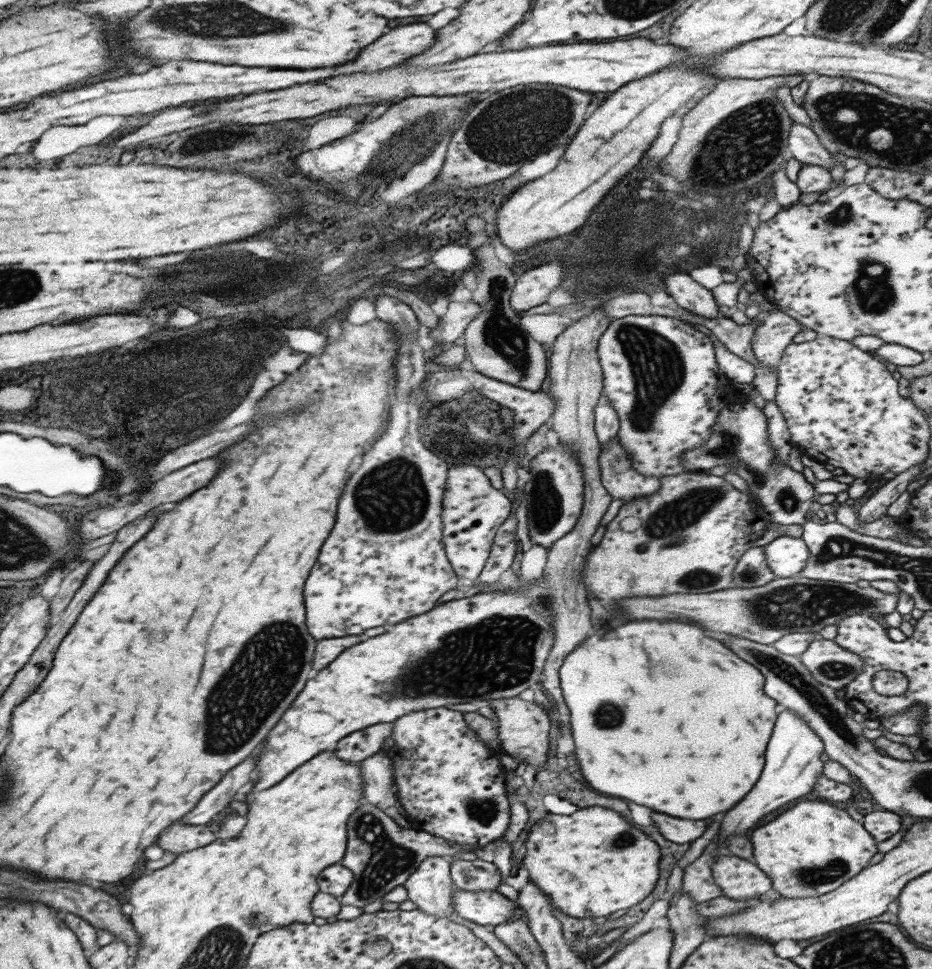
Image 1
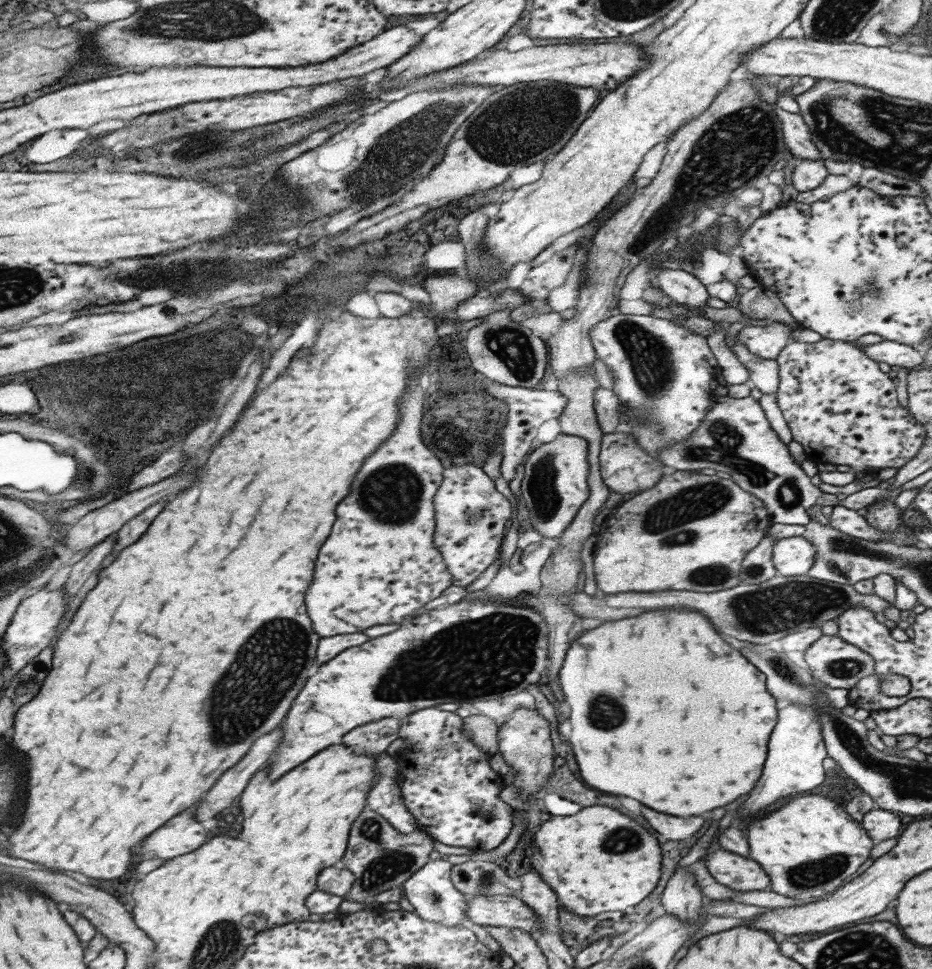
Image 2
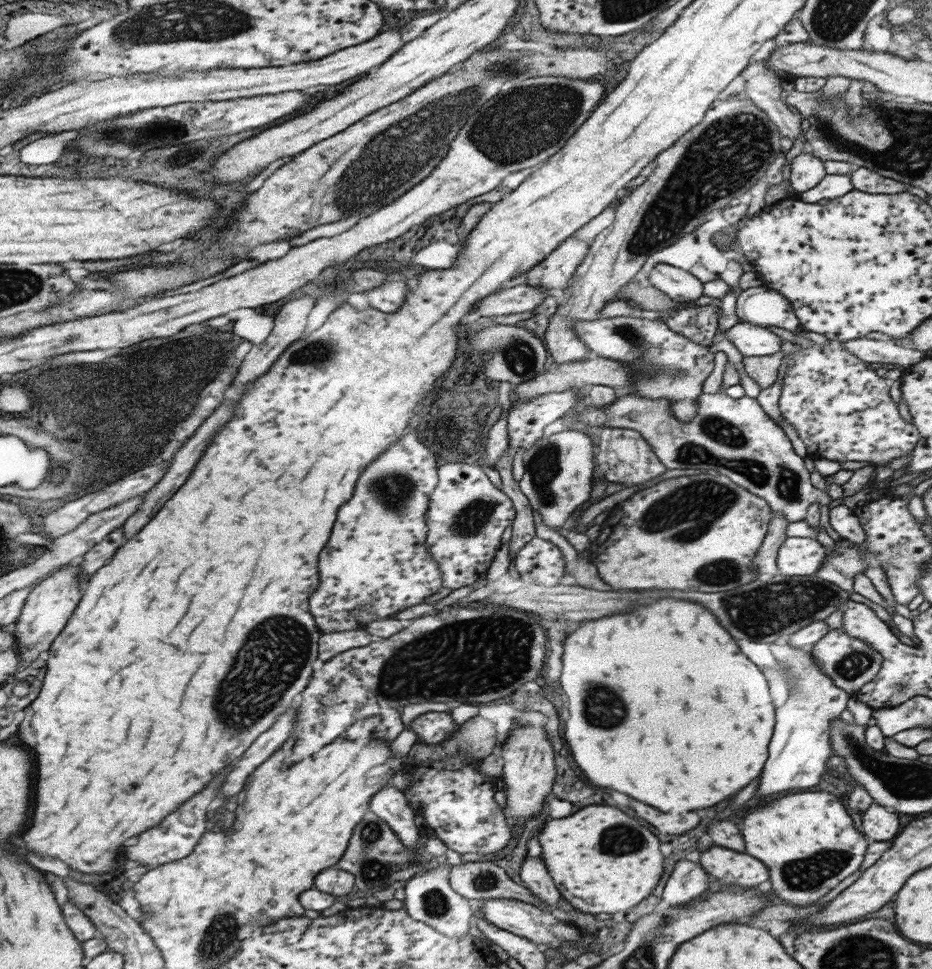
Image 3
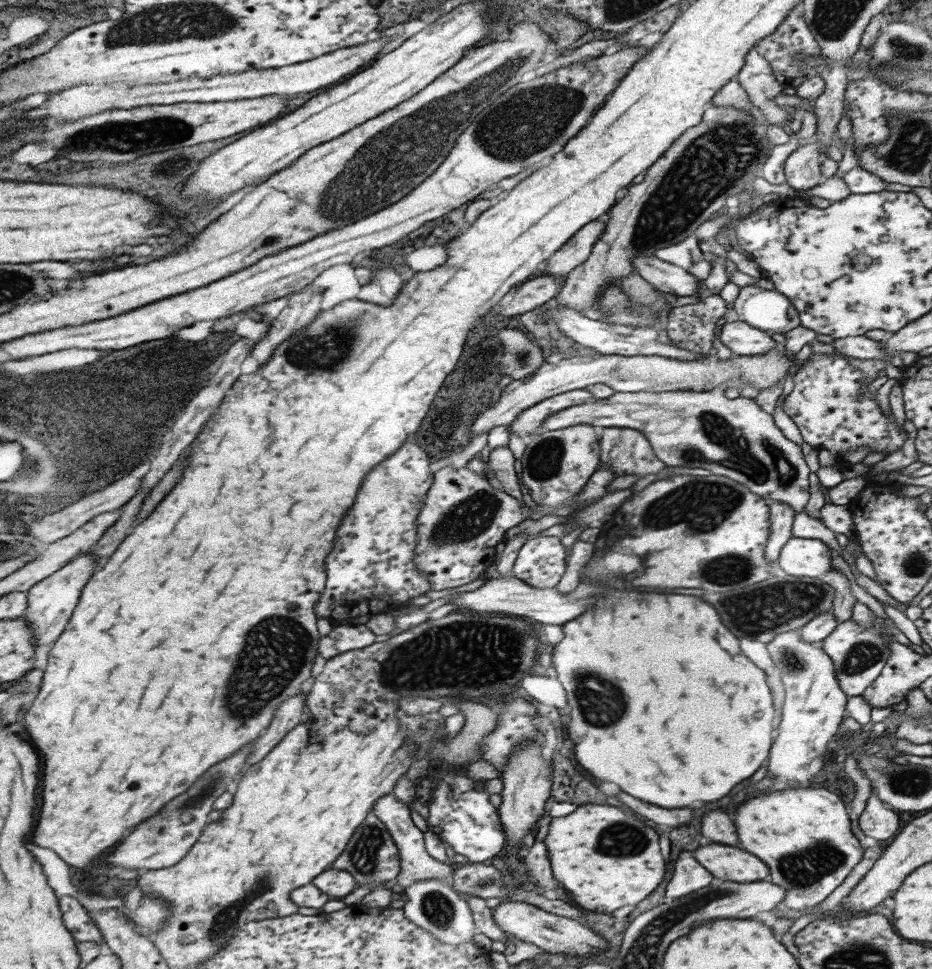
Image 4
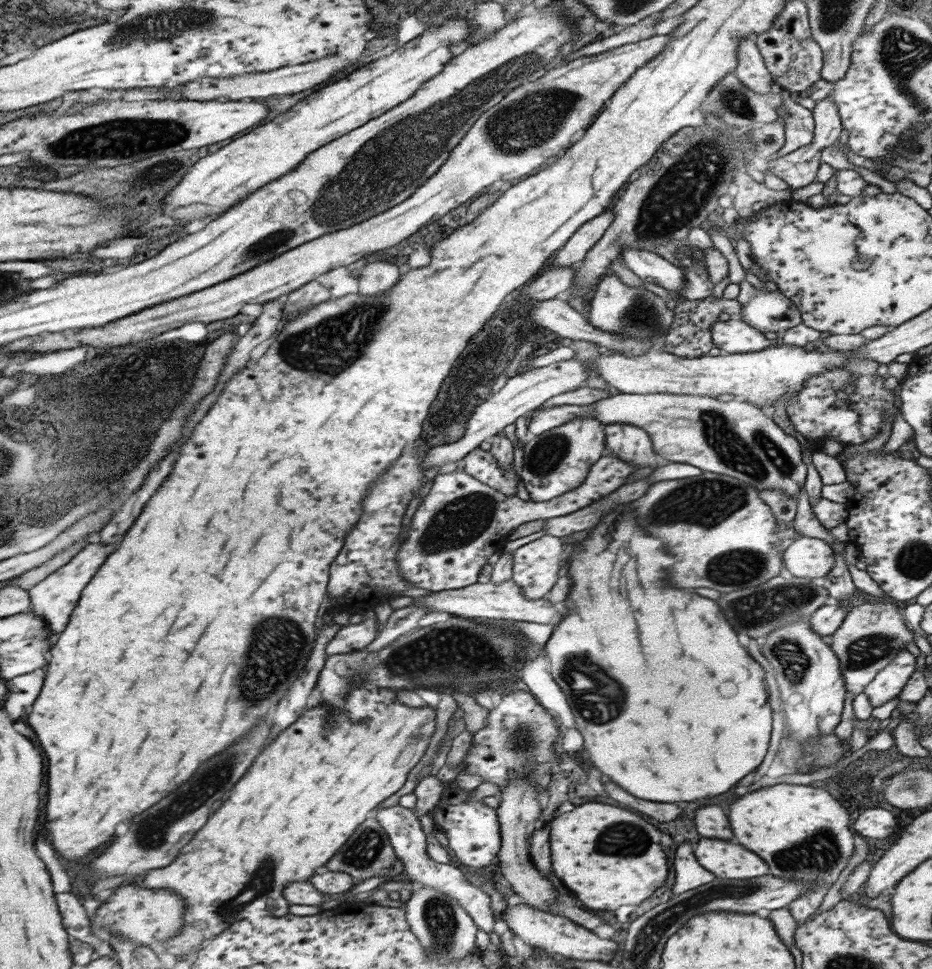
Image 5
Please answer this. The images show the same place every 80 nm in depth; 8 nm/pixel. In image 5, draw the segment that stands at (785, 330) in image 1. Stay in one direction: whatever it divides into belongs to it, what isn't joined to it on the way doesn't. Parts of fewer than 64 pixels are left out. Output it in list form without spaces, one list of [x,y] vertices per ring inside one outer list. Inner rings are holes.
[[[742,318],[713,322],[710,329],[712,346],[726,354],[747,354],[769,348],[773,343],[757,330],[753,323]]]

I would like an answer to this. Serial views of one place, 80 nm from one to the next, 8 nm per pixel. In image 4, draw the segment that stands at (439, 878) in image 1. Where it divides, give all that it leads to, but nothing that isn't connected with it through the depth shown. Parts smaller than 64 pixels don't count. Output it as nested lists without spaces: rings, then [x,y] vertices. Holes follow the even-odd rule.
[[[432,878],[408,882],[402,897],[401,905],[403,906],[399,909],[403,911],[404,917],[439,942],[459,946],[472,940],[475,933],[472,912],[469,911],[467,903],[445,881]]]

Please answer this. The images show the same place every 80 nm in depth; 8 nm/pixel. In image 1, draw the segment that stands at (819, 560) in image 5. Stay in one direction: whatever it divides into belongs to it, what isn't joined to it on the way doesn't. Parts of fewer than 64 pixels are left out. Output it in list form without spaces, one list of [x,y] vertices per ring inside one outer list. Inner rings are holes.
[[[776,537],[764,545],[767,568],[777,579],[789,578],[802,572],[809,556],[808,548],[801,537]]]

